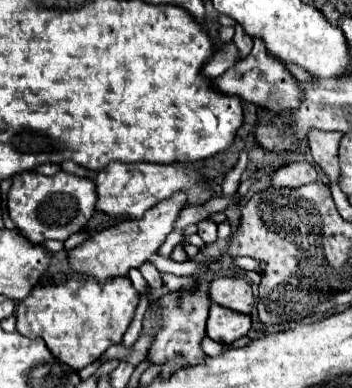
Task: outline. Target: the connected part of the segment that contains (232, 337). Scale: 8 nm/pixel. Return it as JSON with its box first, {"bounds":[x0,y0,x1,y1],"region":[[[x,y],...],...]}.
{"bounds":[206,303,250,343],"region":[[[212,303],[206,321],[206,335],[218,343],[232,343],[244,337],[250,329],[250,315],[230,311],[222,305]]]}

